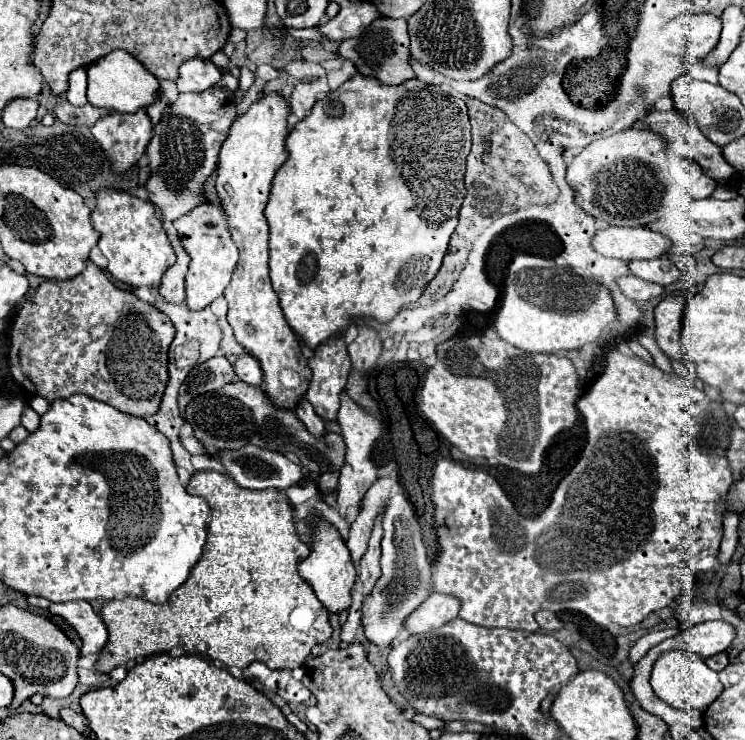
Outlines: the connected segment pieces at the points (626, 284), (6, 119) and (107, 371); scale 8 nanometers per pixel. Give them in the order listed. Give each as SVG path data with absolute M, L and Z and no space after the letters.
M633 275L621 277L617 283L619 283L621 291L629 299L633 299L633 301L647 301L647 299L653 299L657 295L663 295L663 291L665 291L661 285L649 283L649 281L643 281L643 279L637 279Z
M19 99L19 101L11 101L11 105L7 105L7 109L3 111L1 119L7 127L11 129L19 129L23 131L37 115L37 107L39 103L35 99Z
M89 261L79 277L67 281L43 281L37 293L25 301L11 327L9 369L15 381L19 381L31 395L43 395L53 401L55 397L85 393L123 413L147 417L157 413L167 385L167 351L173 337L175 329L165 313L157 313L151 303L137 299L131 291L115 287L109 277Z

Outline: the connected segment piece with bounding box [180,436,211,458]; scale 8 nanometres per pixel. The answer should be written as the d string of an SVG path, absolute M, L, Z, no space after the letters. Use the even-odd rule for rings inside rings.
M181 436L183 446L194 455L203 455L208 458L211 456L211 452L207 451L207 448L203 446L194 436L185 437Z

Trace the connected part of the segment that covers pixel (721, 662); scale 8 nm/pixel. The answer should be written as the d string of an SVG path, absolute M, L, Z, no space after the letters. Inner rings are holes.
M723 651L723 653L717 653L715 657L705 659L705 663L707 663L707 667L713 667L715 671L721 671L721 669L727 667L727 663L729 663L729 655L727 655L727 651Z

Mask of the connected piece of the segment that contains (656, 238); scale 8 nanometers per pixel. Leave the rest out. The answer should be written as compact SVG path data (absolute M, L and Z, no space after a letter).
M607 227L597 233L593 245L601 255L633 261L657 259L673 247L673 241L649 227Z

